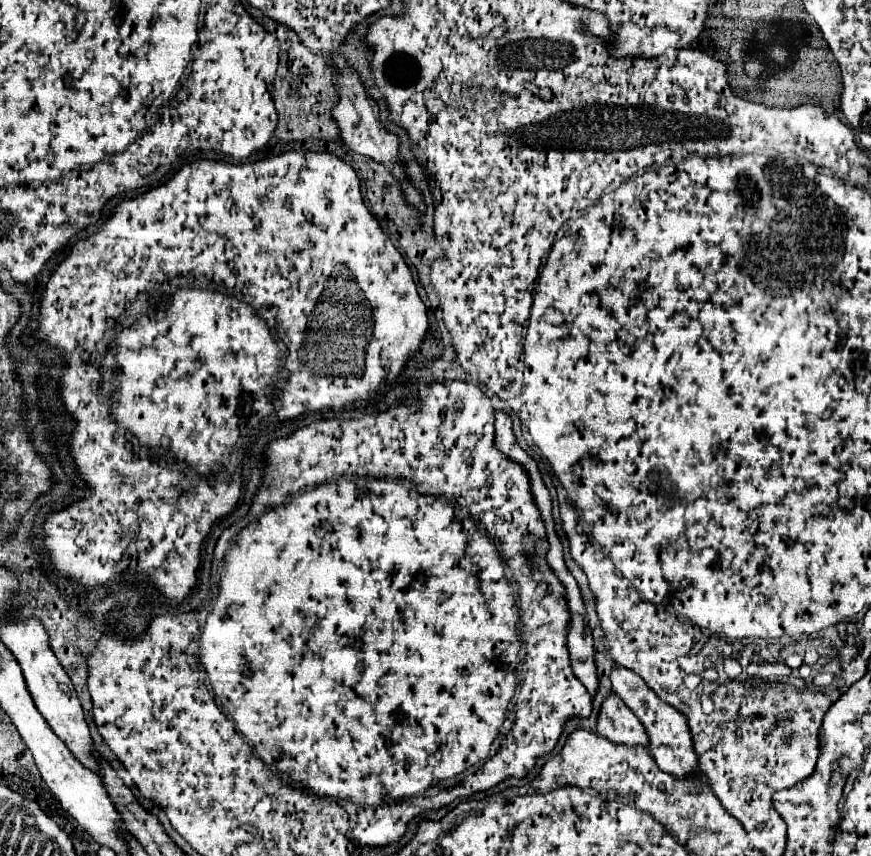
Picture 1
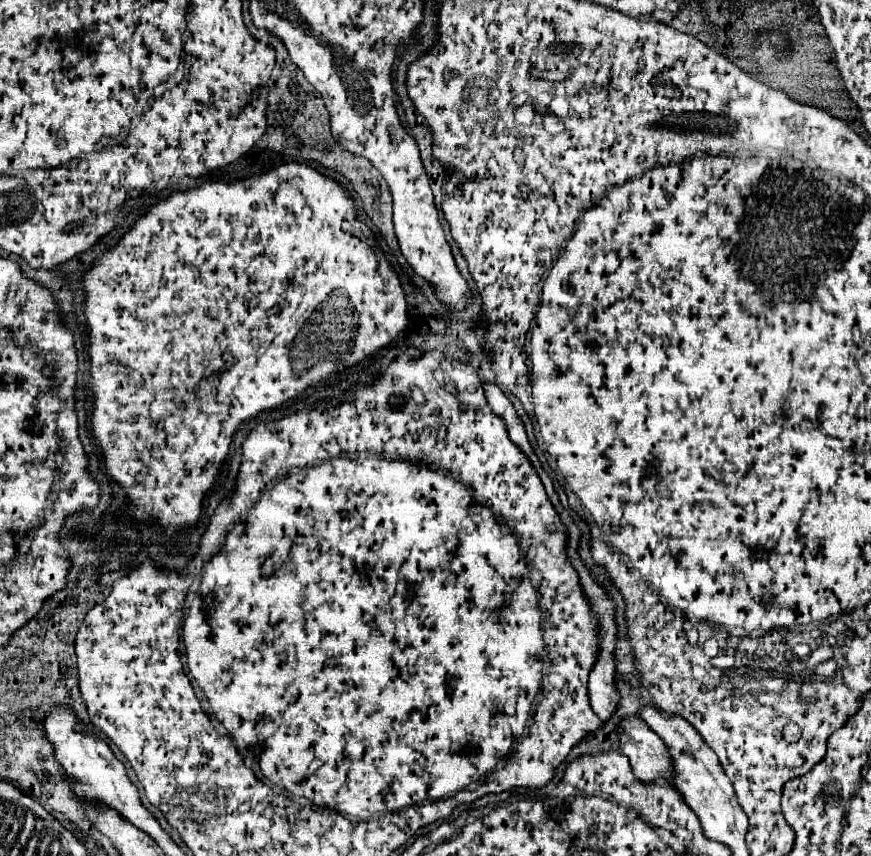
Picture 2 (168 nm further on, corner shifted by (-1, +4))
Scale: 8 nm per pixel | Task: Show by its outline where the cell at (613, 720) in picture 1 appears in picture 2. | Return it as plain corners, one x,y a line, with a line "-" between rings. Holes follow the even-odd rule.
640,719
634,721
626,721
626,725
620,727
620,751
630,759
630,765
634,769
634,775
638,781
642,783
654,783
658,779
666,779
670,785
674,785
672,781
672,759
670,753
666,749
666,745
660,741
660,737

